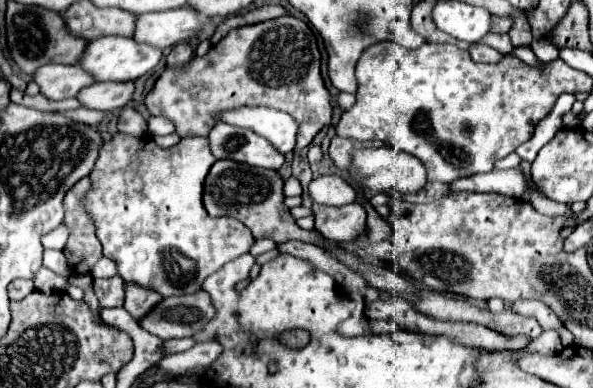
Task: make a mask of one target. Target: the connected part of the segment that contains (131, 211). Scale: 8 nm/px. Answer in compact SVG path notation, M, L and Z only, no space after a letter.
M121 133L105 143L89 175L93 179L93 191L83 199L83 205L97 223L97 237L103 245L103 255L115 261L123 281L133 281L137 287L153 289L163 299L193 295L203 289L209 275L251 251L255 239L241 221L233 217L213 219L203 207L203 183L213 163L215 157L207 137L185 137L169 149L157 147L153 139L147 139L145 145L143 139Z

